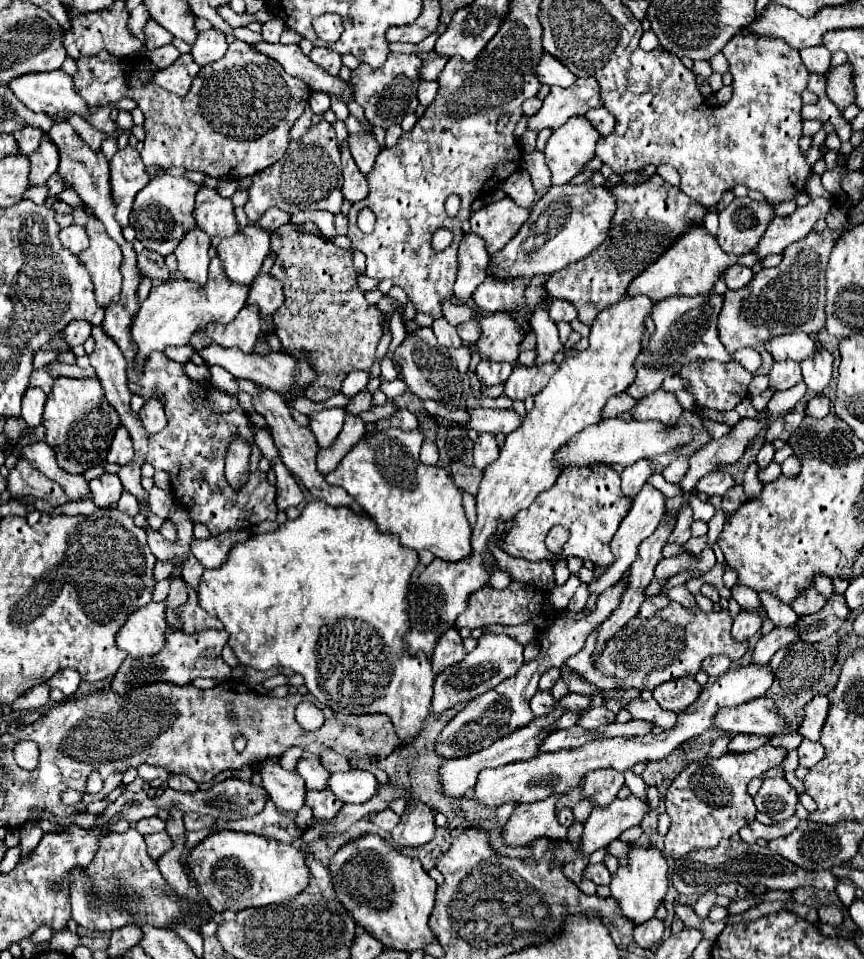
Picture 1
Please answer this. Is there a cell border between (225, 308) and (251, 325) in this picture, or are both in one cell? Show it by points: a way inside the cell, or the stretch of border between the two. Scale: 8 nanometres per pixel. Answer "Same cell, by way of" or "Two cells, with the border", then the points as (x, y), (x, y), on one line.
Two cells, with the border (204, 329), (204, 325), (207, 325), (208, 323), (231, 323), (239, 315), (239, 312), (246, 305)

